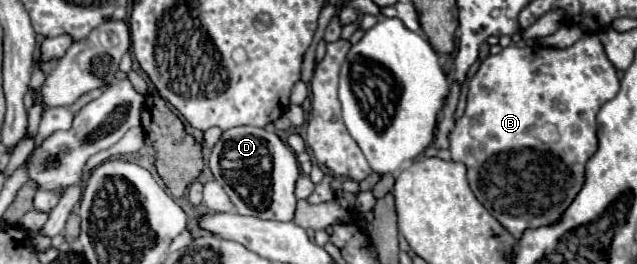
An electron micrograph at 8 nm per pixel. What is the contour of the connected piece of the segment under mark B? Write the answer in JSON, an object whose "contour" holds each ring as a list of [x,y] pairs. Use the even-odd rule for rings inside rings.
{"contour":[[[585,33],[577,43],[573,43],[571,47],[565,49],[557,49],[557,47],[541,47],[541,45],[529,45],[529,47],[505,47],[501,53],[497,55],[489,55],[477,69],[477,73],[473,75],[471,83],[469,83],[469,95],[467,95],[467,107],[465,107],[465,115],[457,121],[455,129],[451,131],[449,139],[451,139],[451,159],[453,161],[461,161],[467,165],[467,181],[469,187],[473,191],[473,195],[477,197],[477,201],[515,237],[519,239],[523,235],[525,229],[535,229],[541,225],[551,225],[555,221],[561,219],[563,211],[569,207],[569,203],[575,199],[575,195],[581,191],[583,187],[583,175],[585,175],[585,163],[587,159],[597,151],[597,123],[595,123],[595,115],[601,109],[601,105],[609,99],[613,99],[617,95],[619,89],[619,79],[617,79],[617,69],[615,65],[607,59],[607,53],[599,41],[599,37],[595,33]]]}

